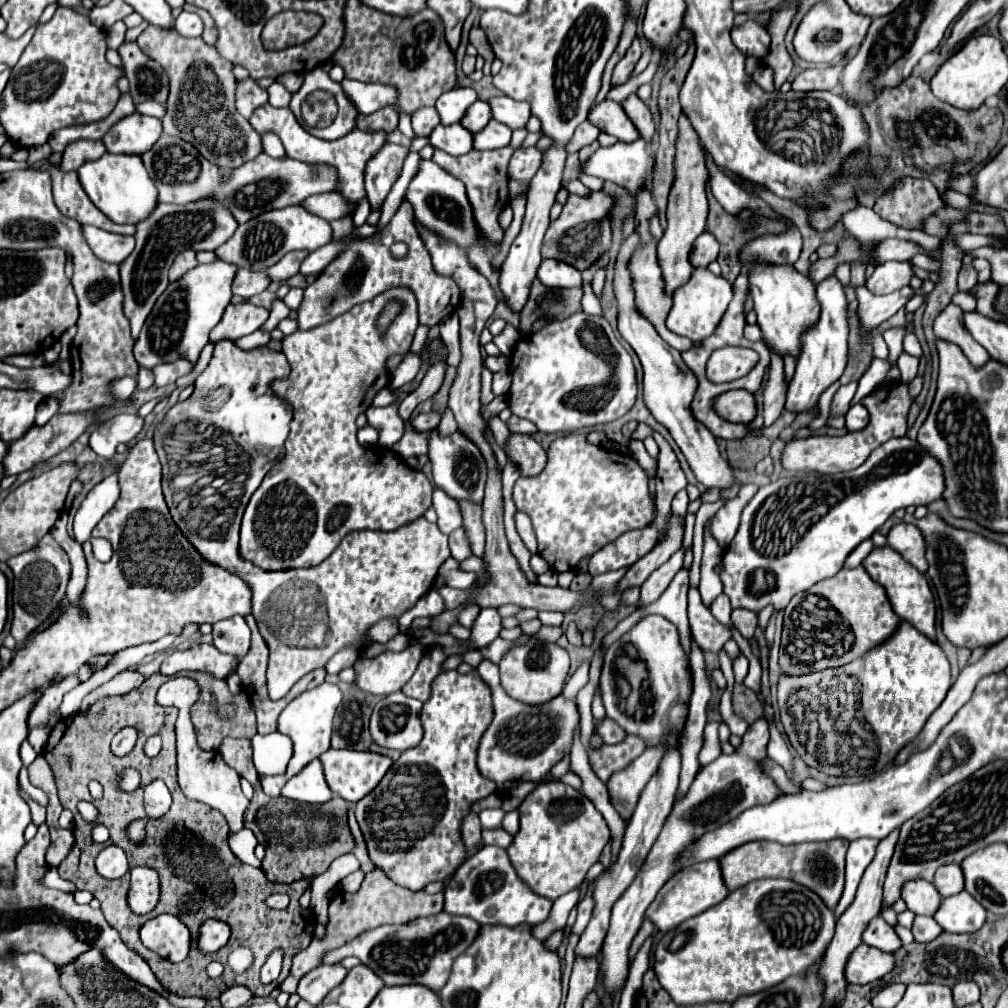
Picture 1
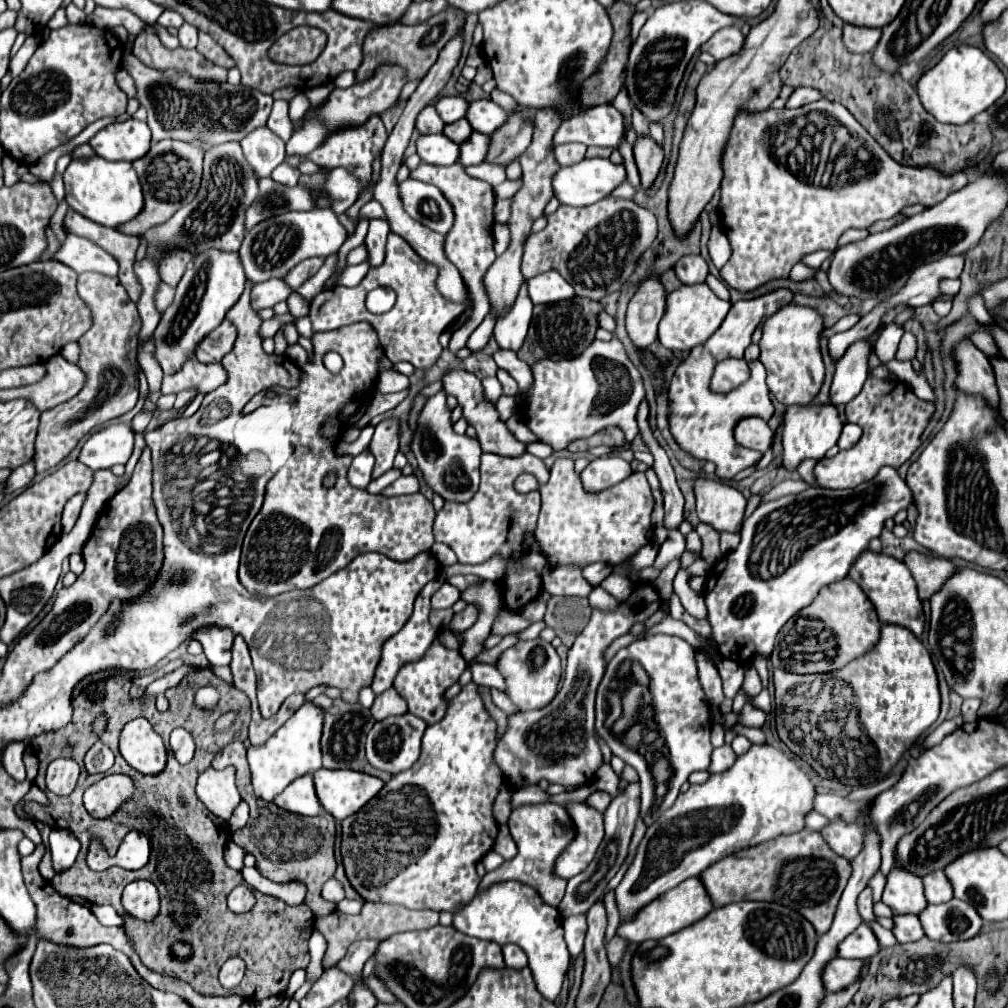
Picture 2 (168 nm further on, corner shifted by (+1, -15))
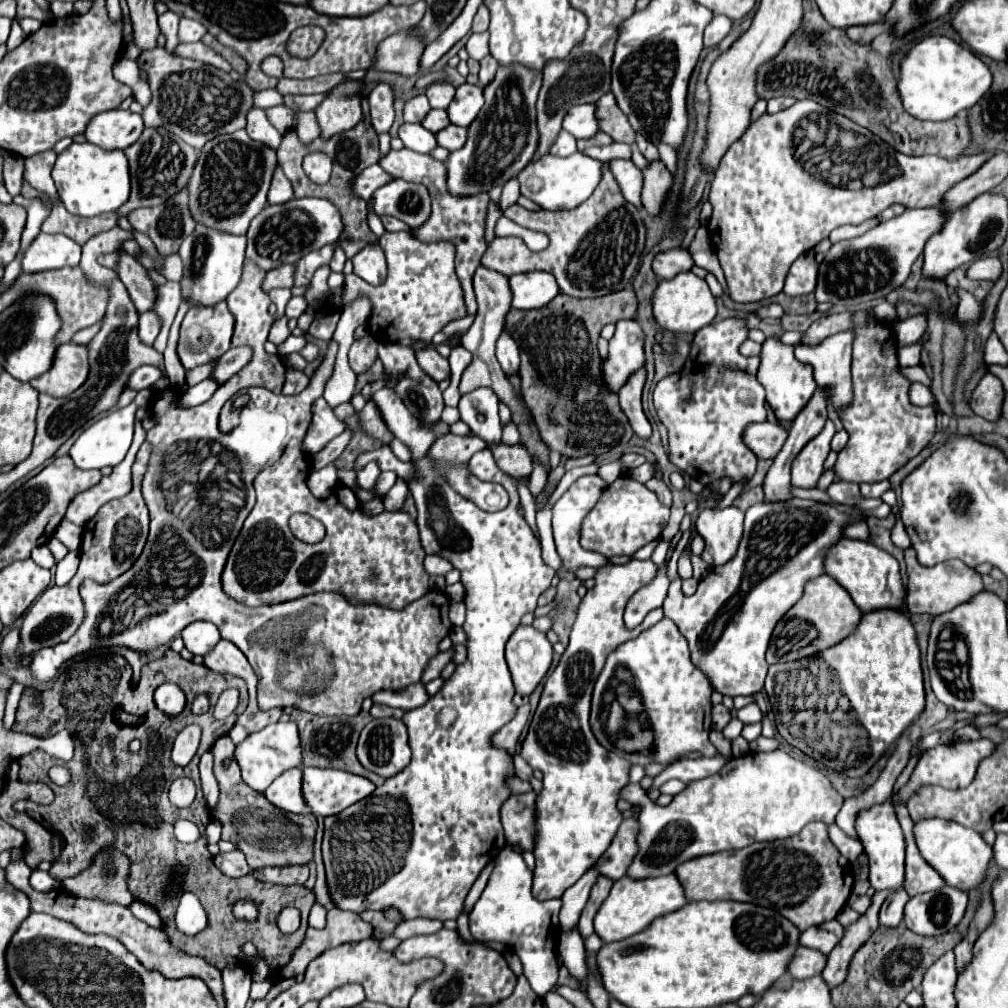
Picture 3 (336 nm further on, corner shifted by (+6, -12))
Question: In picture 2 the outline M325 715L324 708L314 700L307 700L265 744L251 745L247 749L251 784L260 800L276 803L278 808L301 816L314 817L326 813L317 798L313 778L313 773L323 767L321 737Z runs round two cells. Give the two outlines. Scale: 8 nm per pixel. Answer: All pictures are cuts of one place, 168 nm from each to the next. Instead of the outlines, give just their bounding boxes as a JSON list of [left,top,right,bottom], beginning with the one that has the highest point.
[[247,700,326,803],[274,775,326,817]]

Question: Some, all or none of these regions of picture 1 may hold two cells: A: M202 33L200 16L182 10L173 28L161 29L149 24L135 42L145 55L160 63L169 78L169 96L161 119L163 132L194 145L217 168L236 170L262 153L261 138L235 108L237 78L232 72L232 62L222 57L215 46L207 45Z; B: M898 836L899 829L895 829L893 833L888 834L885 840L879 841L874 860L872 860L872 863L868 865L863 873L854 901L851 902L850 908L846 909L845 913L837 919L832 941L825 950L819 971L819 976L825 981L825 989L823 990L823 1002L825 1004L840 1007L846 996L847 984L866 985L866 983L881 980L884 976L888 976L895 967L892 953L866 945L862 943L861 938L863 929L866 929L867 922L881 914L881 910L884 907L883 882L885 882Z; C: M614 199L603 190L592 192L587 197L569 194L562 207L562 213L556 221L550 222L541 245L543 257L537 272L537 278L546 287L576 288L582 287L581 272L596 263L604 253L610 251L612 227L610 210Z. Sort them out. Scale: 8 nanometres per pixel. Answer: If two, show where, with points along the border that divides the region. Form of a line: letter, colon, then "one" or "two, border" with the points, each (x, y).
A: two, border (173, 28), (188, 37), (200, 36)
B: two, border (861, 942), (846, 958), (842, 966), (843, 975), (847, 983)
C: two, border (543, 258), (553, 257), (557, 260), (563, 260), (580, 272)

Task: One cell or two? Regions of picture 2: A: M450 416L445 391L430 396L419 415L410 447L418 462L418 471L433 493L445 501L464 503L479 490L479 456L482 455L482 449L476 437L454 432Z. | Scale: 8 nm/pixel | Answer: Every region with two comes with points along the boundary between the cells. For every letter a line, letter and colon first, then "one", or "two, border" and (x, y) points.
A: one

